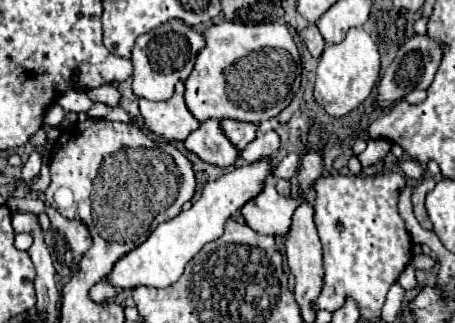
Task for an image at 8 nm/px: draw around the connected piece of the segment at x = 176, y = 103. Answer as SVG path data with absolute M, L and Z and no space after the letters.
M183 81L177 83L175 95L167 101L149 101L139 99L141 117L149 131L161 135L167 141L183 141L191 131L199 127L199 121L189 113L185 99L185 85Z

